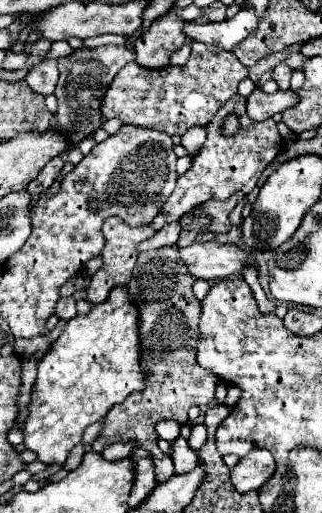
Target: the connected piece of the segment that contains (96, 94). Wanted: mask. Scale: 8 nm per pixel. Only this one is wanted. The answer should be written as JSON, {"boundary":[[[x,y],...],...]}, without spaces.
{"boundary":[[[99,46],[95,50],[77,50],[73,56],[59,58],[59,84],[55,98],[59,102],[57,110],[57,130],[69,136],[73,146],[89,138],[97,128],[101,128],[101,98],[109,88],[115,74],[129,62],[135,60],[135,52],[127,46]]]}

